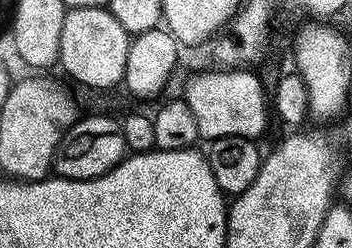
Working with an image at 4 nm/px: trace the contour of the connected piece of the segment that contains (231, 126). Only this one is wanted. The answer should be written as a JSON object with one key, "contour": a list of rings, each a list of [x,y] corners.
{"contour":[[[217,69],[201,71],[189,79],[183,98],[187,109],[199,124],[201,139],[212,141],[223,137],[243,137],[260,140],[271,117],[271,99],[253,69]]]}

